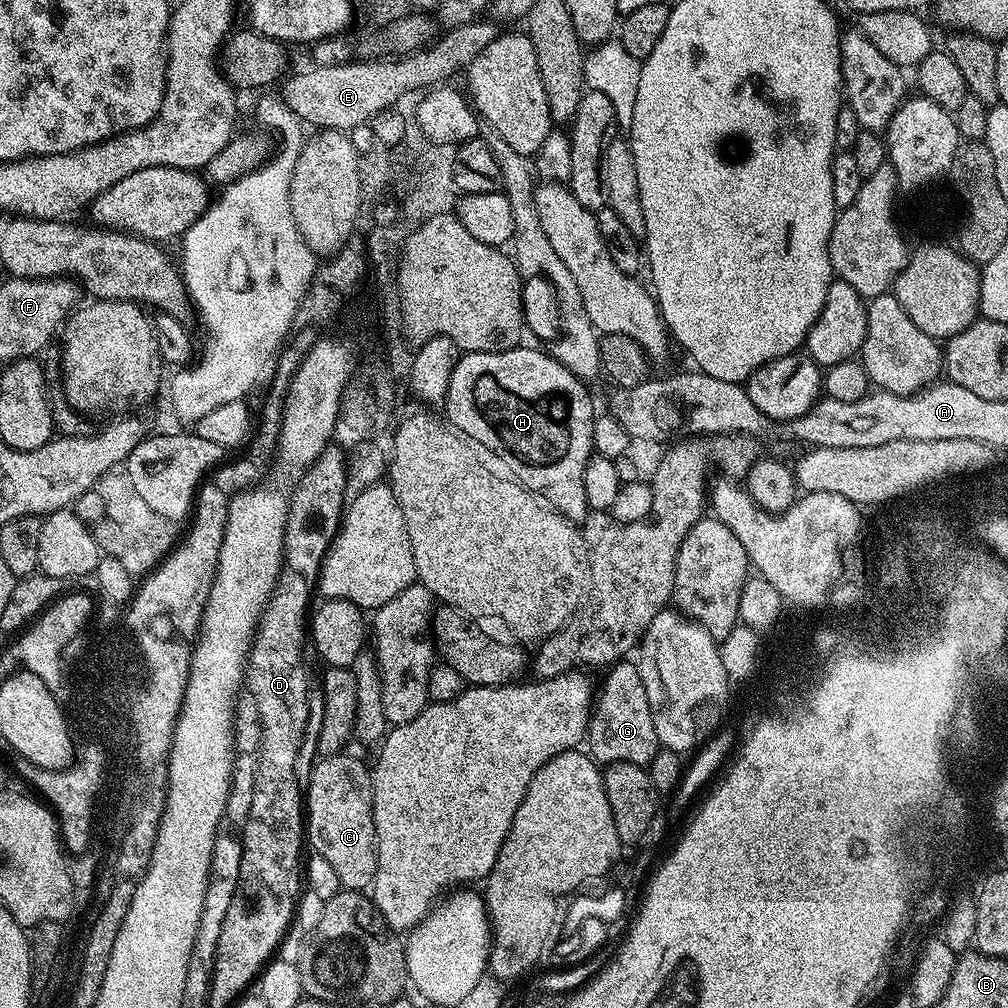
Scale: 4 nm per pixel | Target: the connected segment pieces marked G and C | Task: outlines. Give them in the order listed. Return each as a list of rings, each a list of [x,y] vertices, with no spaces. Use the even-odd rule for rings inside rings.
[[[617,662],[607,669],[604,685],[599,685],[592,718],[588,721],[586,748],[593,760],[607,766],[626,762],[647,766],[656,757],[658,743],[651,722],[646,689],[635,663]]]
[[[349,754],[339,756],[320,756],[313,766],[313,772],[310,774],[309,786],[306,791],[306,840],[312,843],[311,851],[317,856],[326,858],[330,866],[338,873],[341,889],[350,892],[364,892],[371,889],[372,880],[376,877],[376,831],[374,830],[374,818],[372,817],[372,774],[369,765],[364,765],[362,761],[355,760]]]

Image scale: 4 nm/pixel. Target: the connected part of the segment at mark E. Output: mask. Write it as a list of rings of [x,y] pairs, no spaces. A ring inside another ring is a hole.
[[[477,18],[469,24],[447,29],[440,41],[437,39],[425,50],[405,55],[397,63],[390,61],[393,60],[390,58],[357,59],[356,64],[328,62],[320,66],[324,68],[312,68],[297,76],[289,75],[283,81],[283,102],[305,125],[313,124],[313,129],[329,128],[351,133],[353,128],[372,121],[374,114],[397,105],[407,92],[415,88],[426,90],[431,86],[443,85],[459,68],[460,71],[467,69],[469,62],[478,58],[478,54],[490,46],[498,34],[498,28],[494,26],[496,24],[491,19],[484,19],[488,18]]]

